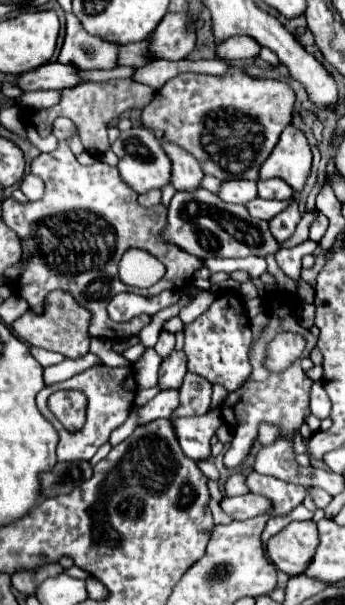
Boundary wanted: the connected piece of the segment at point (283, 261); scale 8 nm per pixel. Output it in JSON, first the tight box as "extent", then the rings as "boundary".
{"extent":[275,239,317,285],"boundary":[[[308,239],[293,248],[281,248],[275,255],[275,259],[281,270],[288,275],[297,285],[302,269],[302,258],[312,254],[317,243]]]}

